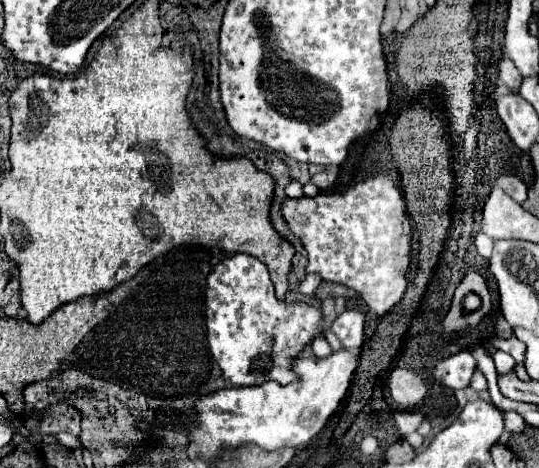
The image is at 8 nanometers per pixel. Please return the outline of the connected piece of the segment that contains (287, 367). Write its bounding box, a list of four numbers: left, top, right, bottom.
[205,253,325,387]

